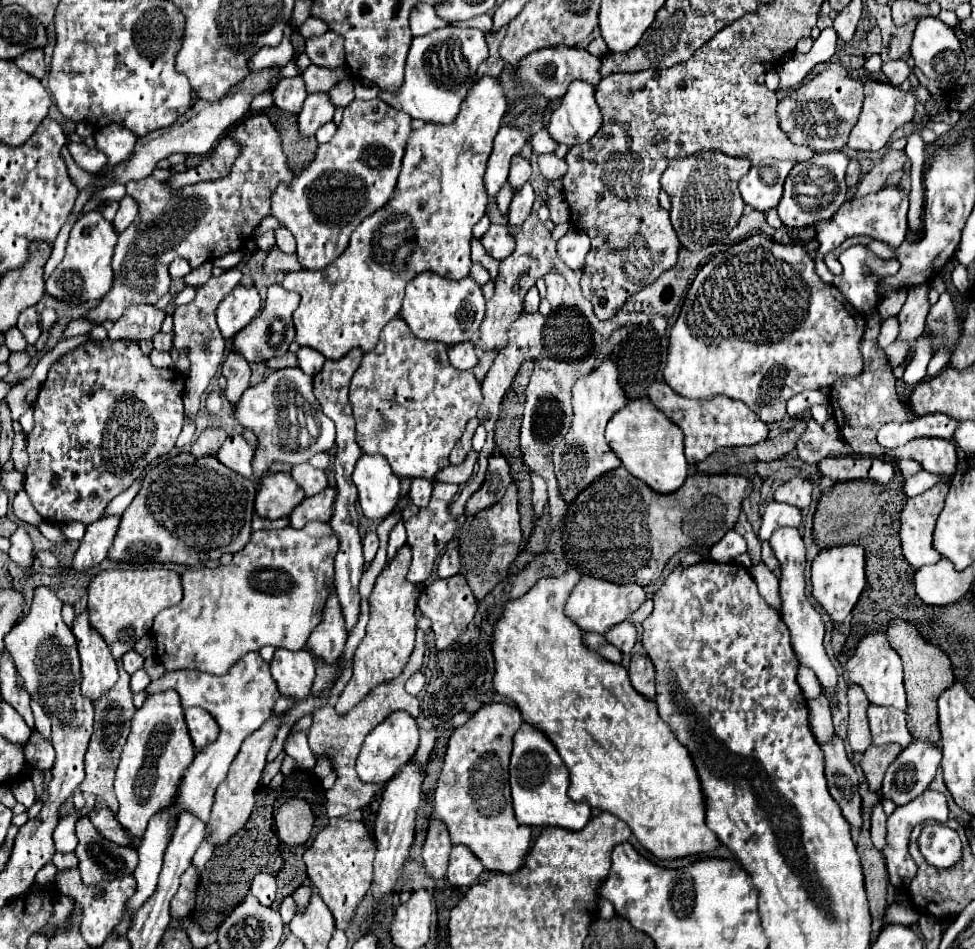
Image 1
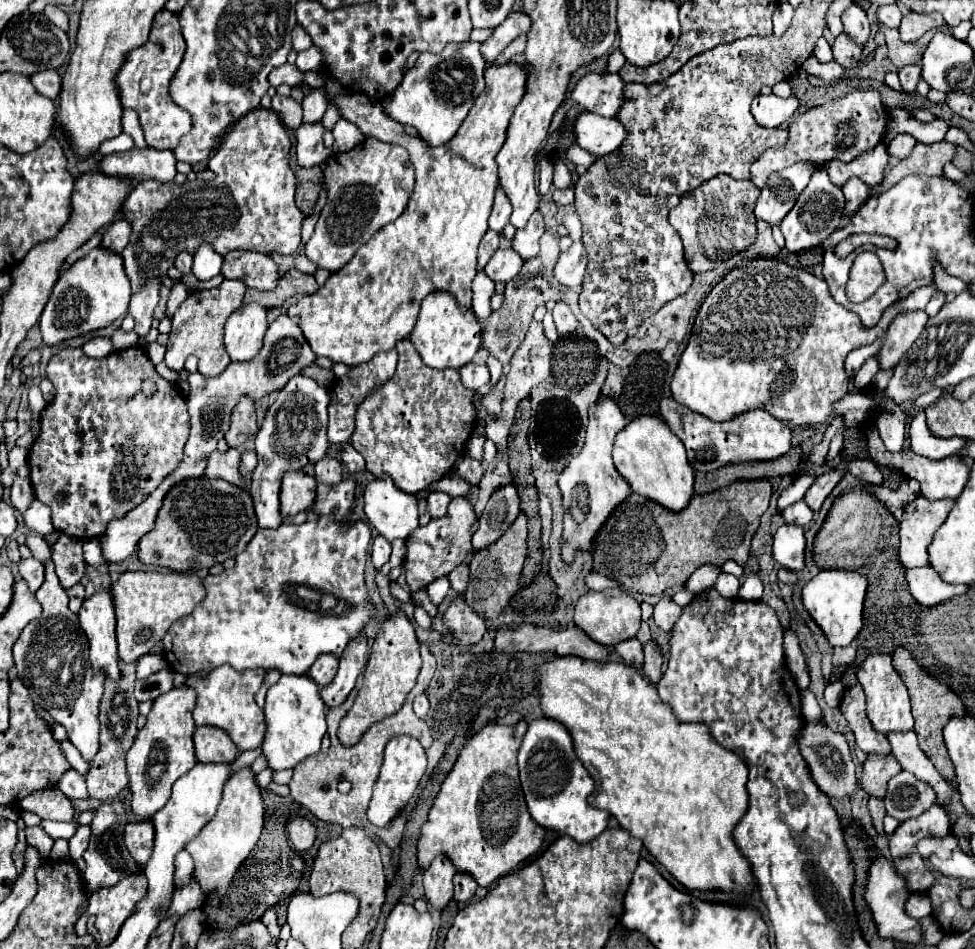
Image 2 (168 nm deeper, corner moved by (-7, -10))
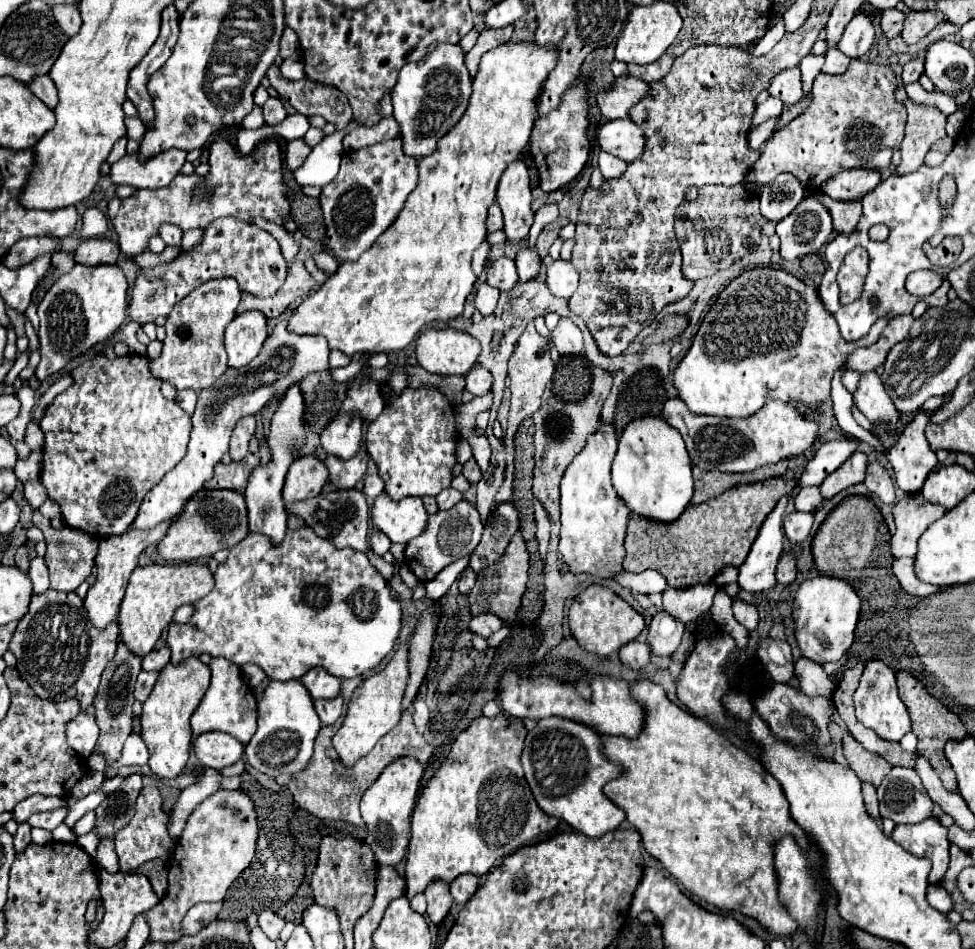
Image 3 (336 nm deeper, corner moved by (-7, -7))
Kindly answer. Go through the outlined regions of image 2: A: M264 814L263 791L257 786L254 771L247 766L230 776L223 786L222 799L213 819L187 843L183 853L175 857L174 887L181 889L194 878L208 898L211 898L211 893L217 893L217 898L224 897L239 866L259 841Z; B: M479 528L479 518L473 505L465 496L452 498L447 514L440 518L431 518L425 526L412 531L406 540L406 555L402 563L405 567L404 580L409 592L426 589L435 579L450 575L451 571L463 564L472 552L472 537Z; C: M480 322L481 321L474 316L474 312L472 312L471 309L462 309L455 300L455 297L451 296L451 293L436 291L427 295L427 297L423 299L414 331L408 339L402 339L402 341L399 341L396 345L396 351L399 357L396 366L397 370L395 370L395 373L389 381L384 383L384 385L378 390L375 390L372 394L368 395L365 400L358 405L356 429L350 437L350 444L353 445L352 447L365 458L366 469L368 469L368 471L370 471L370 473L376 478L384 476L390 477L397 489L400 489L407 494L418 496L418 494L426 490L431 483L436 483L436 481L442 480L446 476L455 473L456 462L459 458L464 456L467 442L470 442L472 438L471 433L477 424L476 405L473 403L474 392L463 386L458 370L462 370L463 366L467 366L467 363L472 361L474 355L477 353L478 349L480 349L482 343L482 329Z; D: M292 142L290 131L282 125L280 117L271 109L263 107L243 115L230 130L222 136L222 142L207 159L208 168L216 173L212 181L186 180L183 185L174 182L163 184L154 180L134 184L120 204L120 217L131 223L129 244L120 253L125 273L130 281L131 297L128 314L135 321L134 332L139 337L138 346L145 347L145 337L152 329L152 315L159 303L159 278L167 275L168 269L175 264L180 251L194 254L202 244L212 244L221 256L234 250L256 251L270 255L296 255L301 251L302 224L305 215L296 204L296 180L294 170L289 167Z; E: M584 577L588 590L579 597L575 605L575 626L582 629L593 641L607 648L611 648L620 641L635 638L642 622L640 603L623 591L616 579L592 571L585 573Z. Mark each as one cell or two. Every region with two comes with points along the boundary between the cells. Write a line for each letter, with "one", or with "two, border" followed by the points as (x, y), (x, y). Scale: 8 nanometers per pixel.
A: two, border (183, 853), (186, 852), (192, 859), (192, 877)
B: one
C: two, border (408, 338), (414, 350), (429, 366), (435, 369), (449, 367), (457, 370)
D: one
E: two, border (620, 587), (614, 586), (603, 590), (588, 590)

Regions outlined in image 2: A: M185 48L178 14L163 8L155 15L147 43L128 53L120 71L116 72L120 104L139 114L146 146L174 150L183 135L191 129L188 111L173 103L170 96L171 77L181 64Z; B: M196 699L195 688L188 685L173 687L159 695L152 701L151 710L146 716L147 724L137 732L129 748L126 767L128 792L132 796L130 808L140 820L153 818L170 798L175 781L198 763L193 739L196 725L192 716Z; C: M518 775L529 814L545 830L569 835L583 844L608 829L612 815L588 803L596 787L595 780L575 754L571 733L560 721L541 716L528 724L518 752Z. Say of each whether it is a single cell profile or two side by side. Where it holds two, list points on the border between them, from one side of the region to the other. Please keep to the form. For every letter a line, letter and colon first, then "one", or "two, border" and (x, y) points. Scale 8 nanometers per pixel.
A: one
B: one
C: one

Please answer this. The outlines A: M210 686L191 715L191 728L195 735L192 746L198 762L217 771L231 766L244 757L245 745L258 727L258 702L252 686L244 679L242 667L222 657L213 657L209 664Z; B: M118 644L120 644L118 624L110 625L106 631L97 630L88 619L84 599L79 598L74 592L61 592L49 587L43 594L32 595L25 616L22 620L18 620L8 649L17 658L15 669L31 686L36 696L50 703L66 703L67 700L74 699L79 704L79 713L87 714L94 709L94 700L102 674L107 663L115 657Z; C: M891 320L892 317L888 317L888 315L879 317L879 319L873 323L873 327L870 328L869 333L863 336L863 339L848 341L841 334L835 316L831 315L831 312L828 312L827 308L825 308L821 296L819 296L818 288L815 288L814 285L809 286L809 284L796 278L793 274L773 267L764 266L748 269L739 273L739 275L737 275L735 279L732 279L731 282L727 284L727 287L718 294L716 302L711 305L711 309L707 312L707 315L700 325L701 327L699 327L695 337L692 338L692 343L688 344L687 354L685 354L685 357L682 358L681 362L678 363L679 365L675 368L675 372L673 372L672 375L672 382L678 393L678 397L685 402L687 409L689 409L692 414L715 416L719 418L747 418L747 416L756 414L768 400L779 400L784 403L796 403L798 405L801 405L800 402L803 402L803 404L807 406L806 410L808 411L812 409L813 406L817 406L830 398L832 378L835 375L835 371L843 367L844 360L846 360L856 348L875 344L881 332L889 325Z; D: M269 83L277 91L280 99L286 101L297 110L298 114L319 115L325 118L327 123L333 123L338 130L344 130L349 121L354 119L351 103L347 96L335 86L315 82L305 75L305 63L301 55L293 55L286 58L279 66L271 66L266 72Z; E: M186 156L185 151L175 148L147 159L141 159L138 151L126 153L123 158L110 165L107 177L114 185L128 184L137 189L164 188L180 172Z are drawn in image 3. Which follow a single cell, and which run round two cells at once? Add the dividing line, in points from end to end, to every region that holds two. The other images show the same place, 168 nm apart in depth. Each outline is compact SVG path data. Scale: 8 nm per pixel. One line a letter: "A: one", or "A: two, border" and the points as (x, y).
A: two, border (195, 736), (207, 730), (222, 730), (230, 733), (244, 745)
B: one
C: one
D: two, border (280, 68), (281, 73), (290, 79), (305, 77)
E: one

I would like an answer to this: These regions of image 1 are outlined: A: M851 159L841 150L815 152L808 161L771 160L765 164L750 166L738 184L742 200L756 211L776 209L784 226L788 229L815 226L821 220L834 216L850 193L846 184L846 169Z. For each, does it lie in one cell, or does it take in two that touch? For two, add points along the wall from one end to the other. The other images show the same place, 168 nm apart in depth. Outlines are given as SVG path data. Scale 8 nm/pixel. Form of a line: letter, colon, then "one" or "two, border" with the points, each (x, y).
A: two, border (795, 162), (783, 183), (781, 196), (775, 207)

